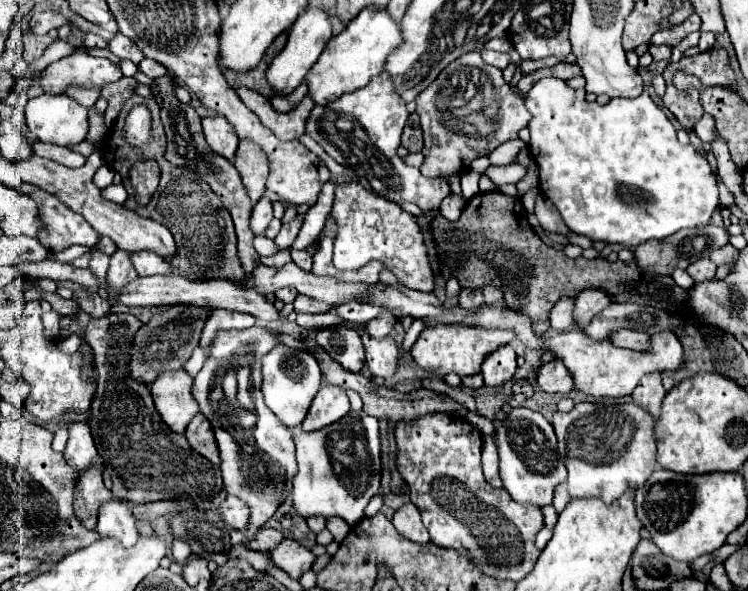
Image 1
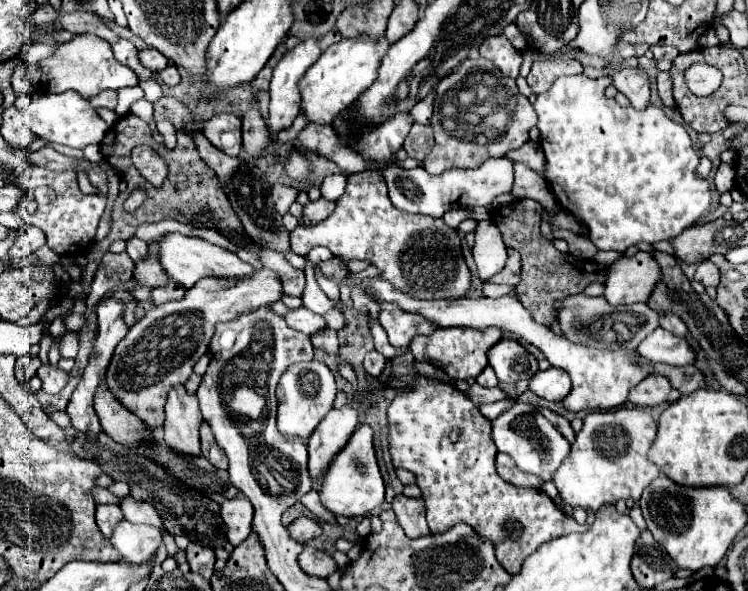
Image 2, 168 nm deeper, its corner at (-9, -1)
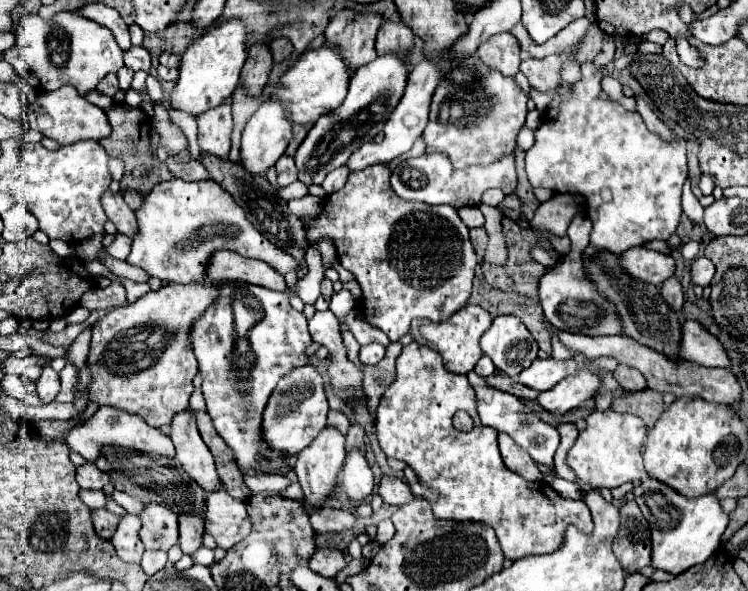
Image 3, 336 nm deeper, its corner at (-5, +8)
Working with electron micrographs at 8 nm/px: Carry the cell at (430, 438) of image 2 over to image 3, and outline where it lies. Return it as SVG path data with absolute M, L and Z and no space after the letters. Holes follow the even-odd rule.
M411 342L409 346L403 348L401 356L397 358L397 376L395 376L395 382L385 390L381 402L379 402L379 410L377 410L377 438L379 438L379 444L385 452L385 456L393 456L397 460L403 460L407 466L411 466L415 470L415 474L419 476L419 480L429 486L429 488L435 488L439 492L439 500L433 506L433 512L439 516L439 518L449 518L449 520L457 520L457 522L481 522L481 524L489 524L497 538L499 538L499 544L503 548L503 554L505 558L511 558L511 560L519 560L519 558L525 558L525 556L533 556L533 554L551 554L555 550L561 548L563 544L563 538L565 538L565 530L569 524L577 526L583 534L591 534L593 532L593 522L591 522L591 512L587 510L587 504L585 502L575 502L575 500L567 500L563 496L559 496L549 484L545 482L527 482L525 478L519 478L517 474L511 474L511 470L505 468L503 464L503 458L499 454L499 448L497 448L497 430L495 428L489 428L489 426L483 426L479 422L479 416L477 416L477 410L475 410L475 392L471 390L471 384L467 380L467 376L457 376L457 374L451 374L445 370L443 366L443 360L441 360L441 354L437 354L435 350L431 350L429 346L423 346L423 344L417 344L417 342ZM457 410L465 410L473 420L475 420L475 426L471 432L459 432L453 424L451 424L451 418Z

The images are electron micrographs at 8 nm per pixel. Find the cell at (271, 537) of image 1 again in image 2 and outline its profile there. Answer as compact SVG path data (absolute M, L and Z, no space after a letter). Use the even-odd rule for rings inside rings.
M301 515L299 519L295 519L295 521L287 527L287 531L289 531L291 539L297 541L297 543L307 543L307 541L315 539L317 535L321 535L319 523L317 523L315 519L305 517L305 515Z

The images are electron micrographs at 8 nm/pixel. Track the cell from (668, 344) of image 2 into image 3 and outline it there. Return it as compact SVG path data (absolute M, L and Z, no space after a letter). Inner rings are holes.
M685 320L683 324L681 358L705 368L731 368L731 360L719 338L697 320Z

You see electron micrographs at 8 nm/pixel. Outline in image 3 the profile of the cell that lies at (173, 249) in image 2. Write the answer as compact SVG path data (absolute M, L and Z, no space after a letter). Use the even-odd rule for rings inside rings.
M219 250L211 256L207 266L209 282L247 282L271 290L285 290L285 278L267 262L243 258L229 250Z

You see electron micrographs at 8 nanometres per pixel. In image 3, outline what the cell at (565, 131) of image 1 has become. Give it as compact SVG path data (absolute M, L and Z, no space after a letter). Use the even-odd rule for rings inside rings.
M583 62L581 66L581 82L573 84L571 86L571 92L569 94L563 94L561 90L555 90L551 96L553 96L553 104L549 108L549 112L545 114L545 120L543 124L535 130L535 144L527 150L527 156L525 156L525 162L527 162L527 176L529 176L529 182L533 188L537 186L543 186L543 188L551 188L559 194L581 194L585 198L585 206L587 206L587 216L591 218L593 222L593 232L591 232L591 244L597 246L597 248L607 248L615 254L623 254L635 246L645 246L645 242L651 242L651 240L667 240L679 226L679 220L681 220L681 190L683 190L683 184L687 180L687 142L683 138L677 138L677 142L663 142L659 140L659 136L651 134L645 126L645 122L639 118L639 114L633 114L629 110L625 110L621 104L617 102L611 102L611 100L599 100L597 96L601 94L601 78L603 78L603 68L597 68L593 66L591 62Z

